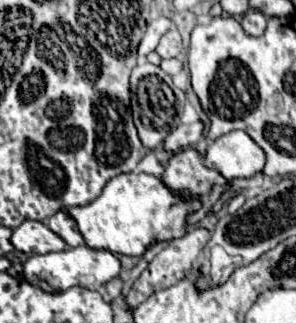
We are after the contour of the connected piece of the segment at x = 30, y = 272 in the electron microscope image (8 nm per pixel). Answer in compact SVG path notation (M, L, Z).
M77 246L77 248L67 248L61 252L29 256L27 262L23 264L23 278L33 286L41 286L43 290L47 290L47 288L49 290L65 290L71 286L87 288L89 284L93 284L93 288L89 288L89 290L97 290L111 278L119 276L119 270L121 270L121 264L111 252L95 250L89 246Z

